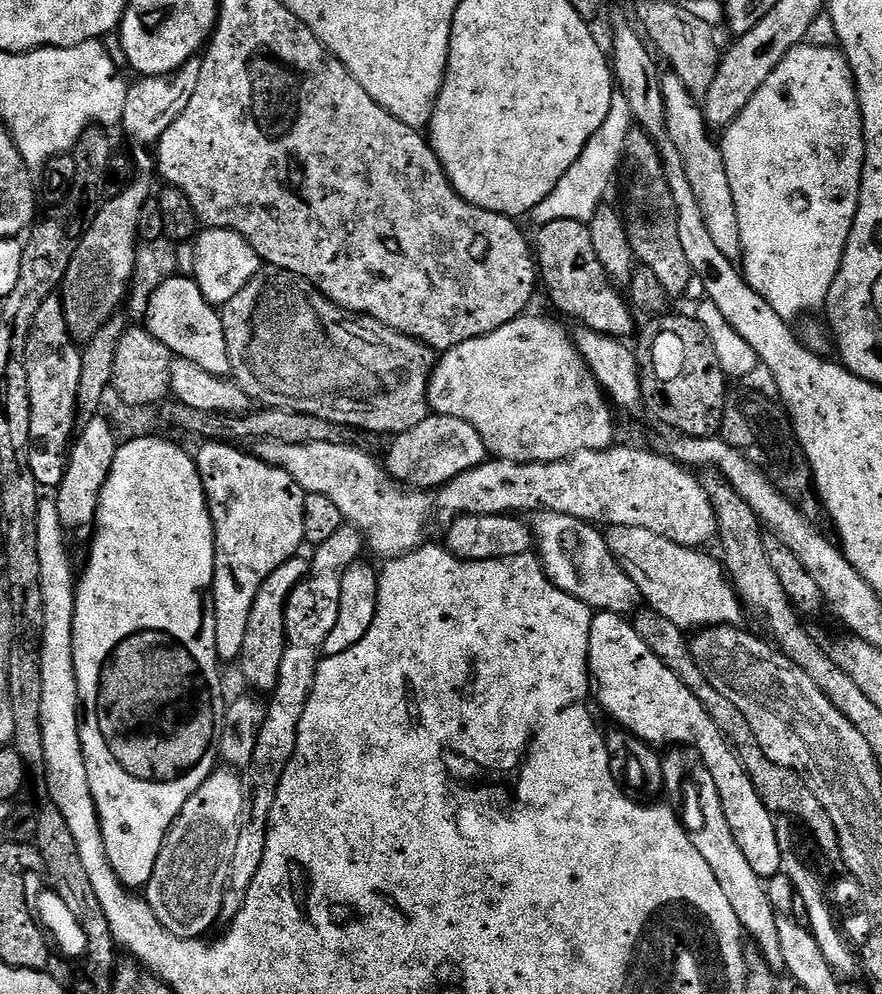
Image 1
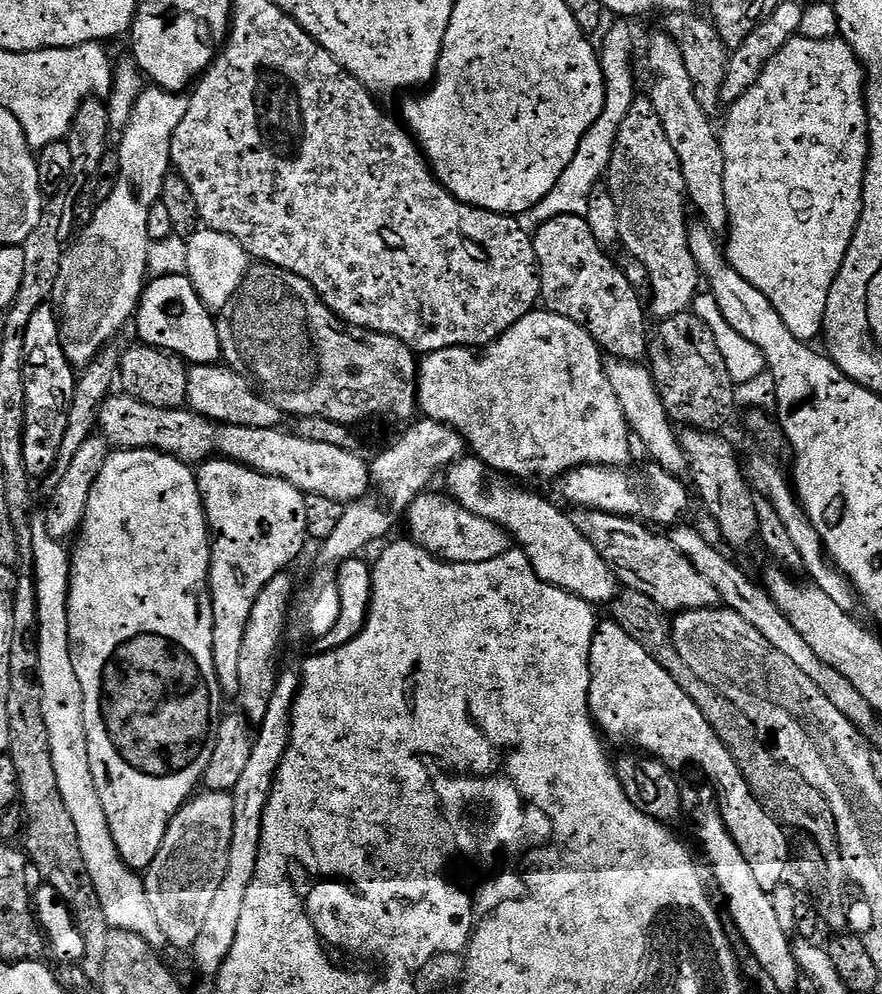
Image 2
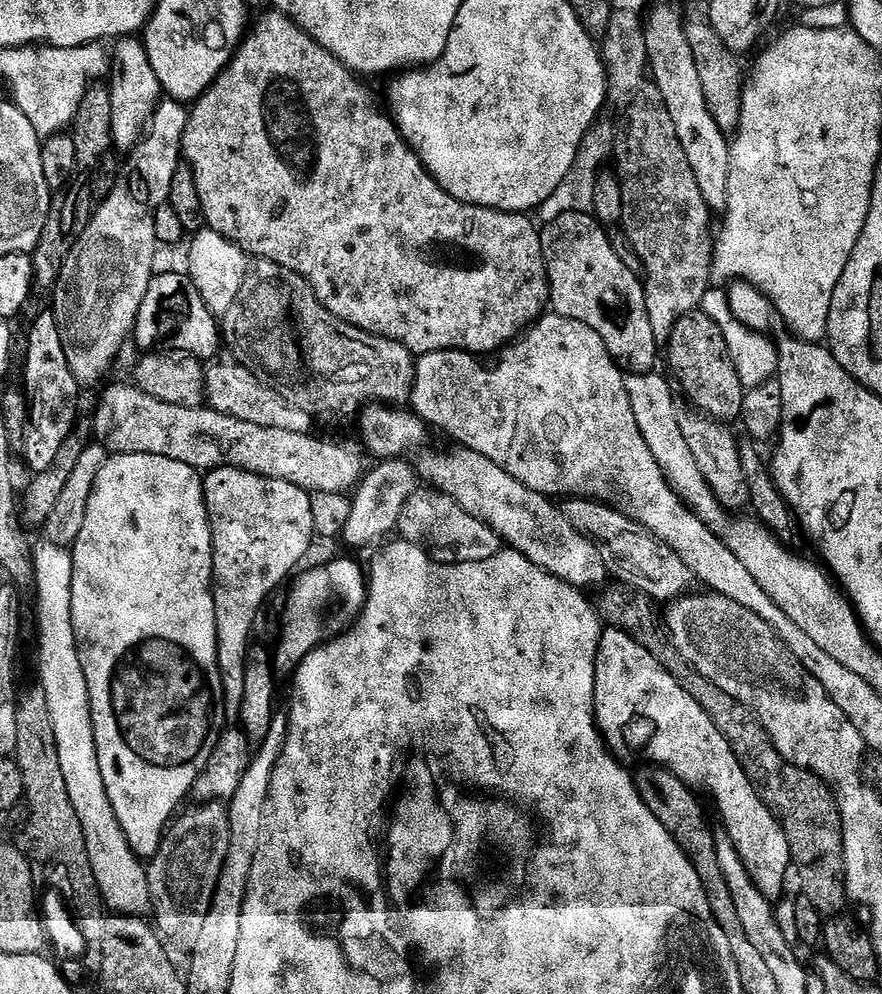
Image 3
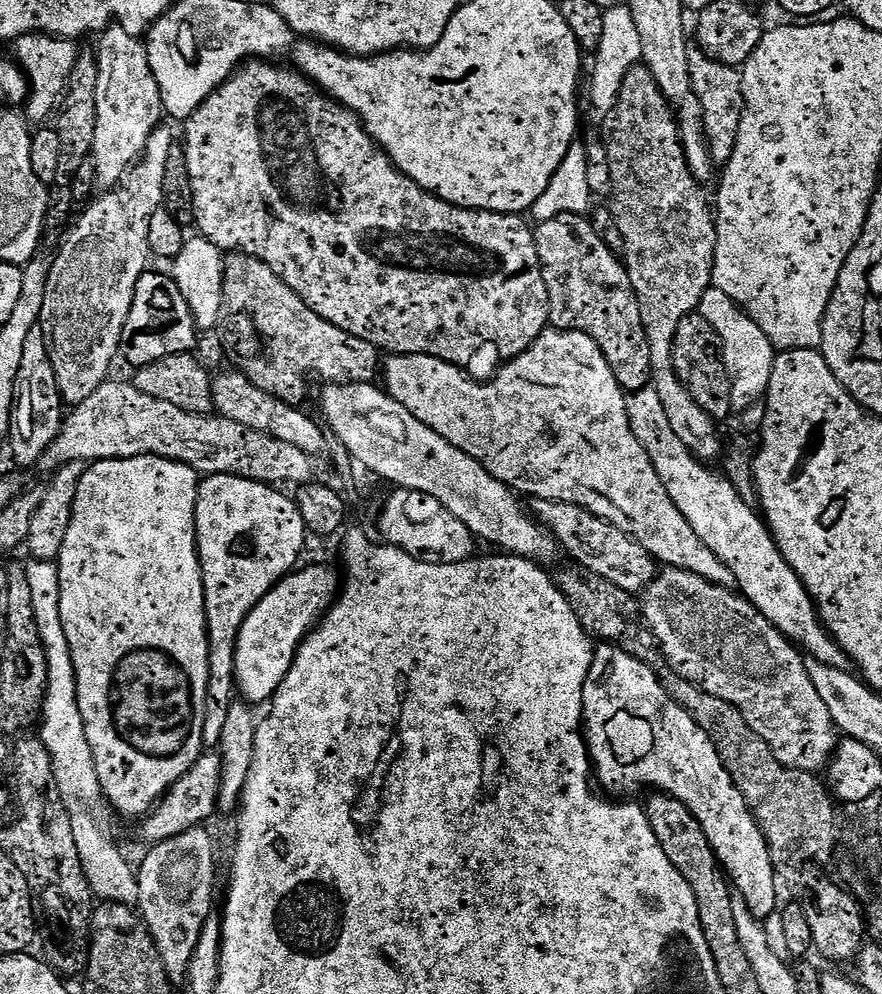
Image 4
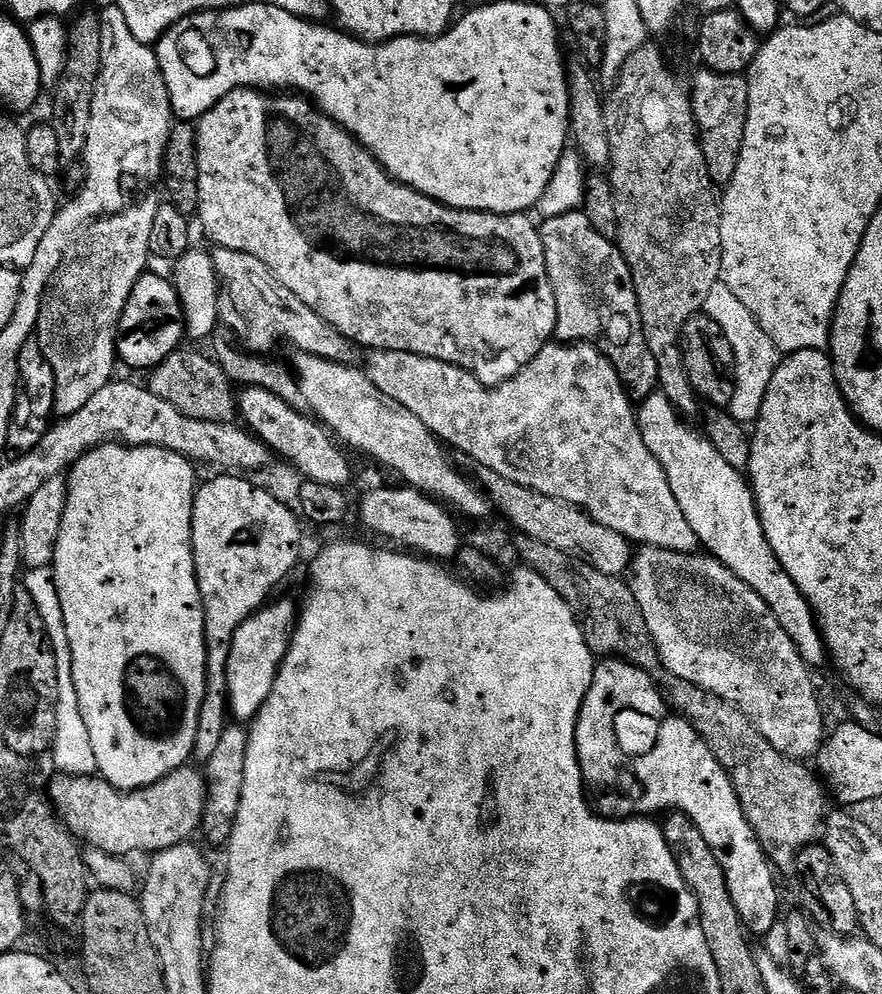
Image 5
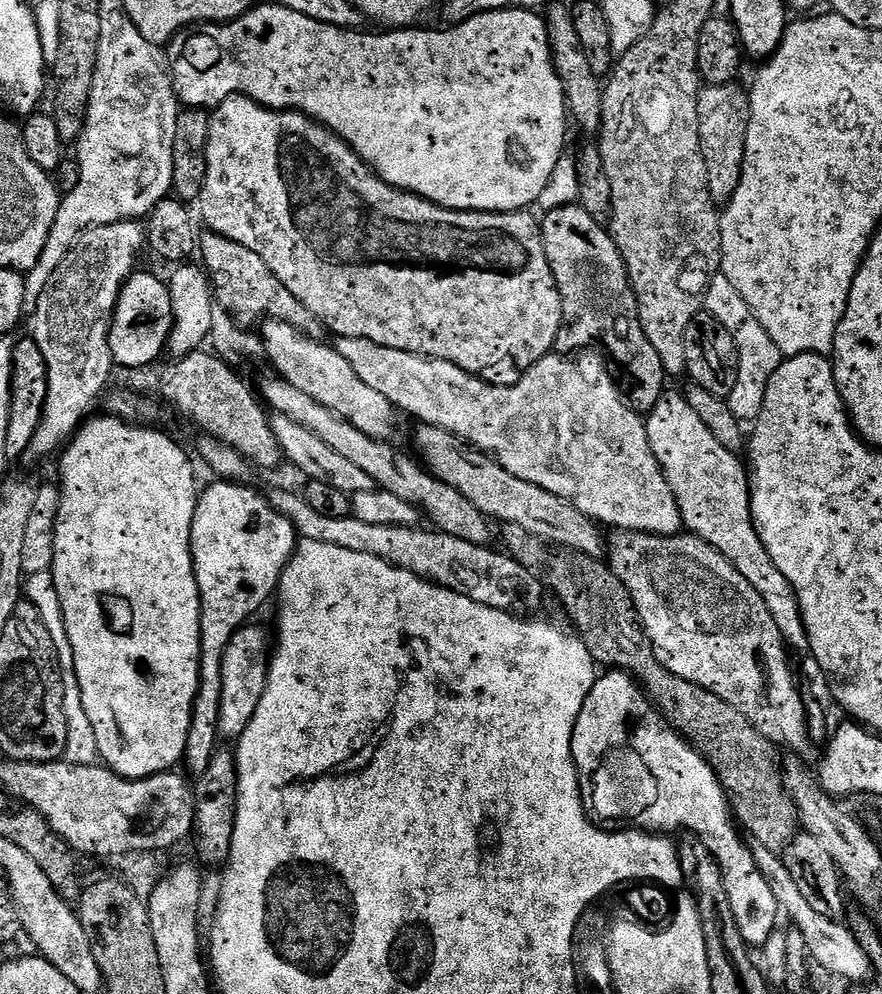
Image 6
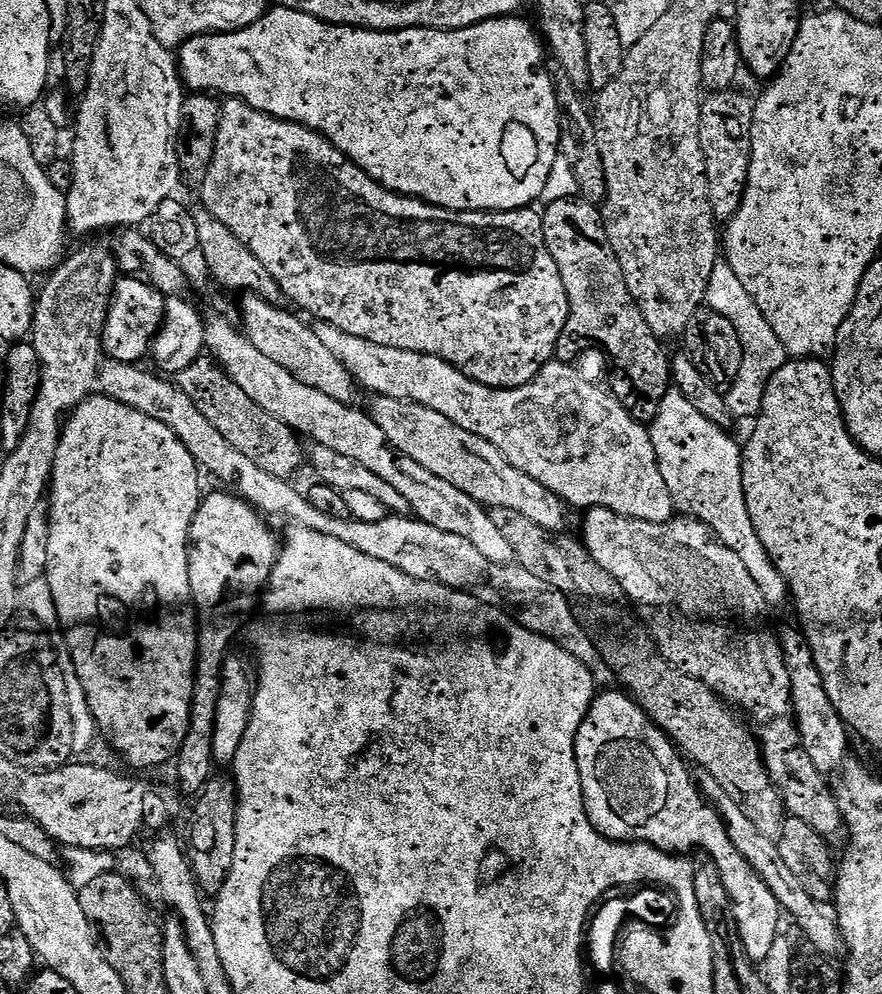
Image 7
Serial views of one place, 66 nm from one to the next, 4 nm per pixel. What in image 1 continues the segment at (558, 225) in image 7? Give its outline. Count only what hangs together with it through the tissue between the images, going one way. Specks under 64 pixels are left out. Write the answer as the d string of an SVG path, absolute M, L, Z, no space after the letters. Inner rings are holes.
M580 218L559 220L539 225L537 232L540 233L537 234L536 240L534 236L534 255L538 265L538 276L542 281L543 291L544 288L548 291L553 306L570 319L577 320L580 326L587 331L600 332L603 336L628 338L632 332L633 309L630 307L625 293L612 282L611 278L607 276L606 270L602 268L602 263L594 252L587 223Z

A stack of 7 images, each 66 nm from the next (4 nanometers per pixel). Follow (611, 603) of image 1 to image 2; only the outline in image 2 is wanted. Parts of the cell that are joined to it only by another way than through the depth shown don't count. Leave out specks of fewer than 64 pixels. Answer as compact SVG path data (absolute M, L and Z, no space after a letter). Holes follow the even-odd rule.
M468 454L456 461L446 470L448 476L447 495L451 496L457 504L460 504L470 514L478 514L478 518L486 518L498 526L502 526L508 531L509 537L514 541L515 547L519 551L525 552L532 568L542 578L542 582L553 584L555 588L561 588L567 592L573 592L578 598L582 598L586 603L593 606L607 605L616 599L618 595L618 581L616 576L606 566L602 554L594 546L590 546L588 539L574 526L571 515L563 512L556 504L551 504L544 496L535 496L532 492L522 492L514 488L513 483L505 482L497 478L490 471L488 465L477 460L475 456Z

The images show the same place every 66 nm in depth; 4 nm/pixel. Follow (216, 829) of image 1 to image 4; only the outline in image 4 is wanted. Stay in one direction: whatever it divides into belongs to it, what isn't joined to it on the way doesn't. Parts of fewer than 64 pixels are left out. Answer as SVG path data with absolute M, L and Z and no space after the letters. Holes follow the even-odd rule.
M204 826L191 828L186 830L186 834L178 834L178 838L151 845L145 860L138 866L138 908L160 951L169 977L172 978L187 977L188 967L194 958L194 948L202 937L208 916L214 912L212 895L216 892L216 848L212 845L212 836L208 830Z

